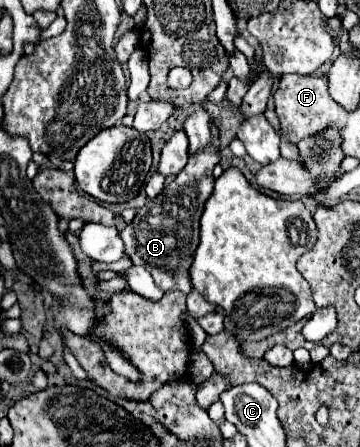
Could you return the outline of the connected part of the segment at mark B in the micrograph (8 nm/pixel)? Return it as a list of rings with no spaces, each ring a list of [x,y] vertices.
[[[209,122],[211,138],[213,142],[207,148],[197,150],[189,156],[187,166],[175,176],[171,184],[165,184],[165,190],[153,198],[147,200],[145,206],[137,212],[133,222],[129,222],[121,230],[121,238],[125,242],[125,254],[131,258],[135,266],[143,266],[151,272],[155,284],[167,292],[167,290],[181,290],[185,294],[191,292],[191,280],[189,280],[189,264],[193,262],[193,254],[199,244],[199,220],[203,214],[203,206],[207,198],[213,194],[213,168],[221,160],[221,148],[219,148],[219,130]]]

